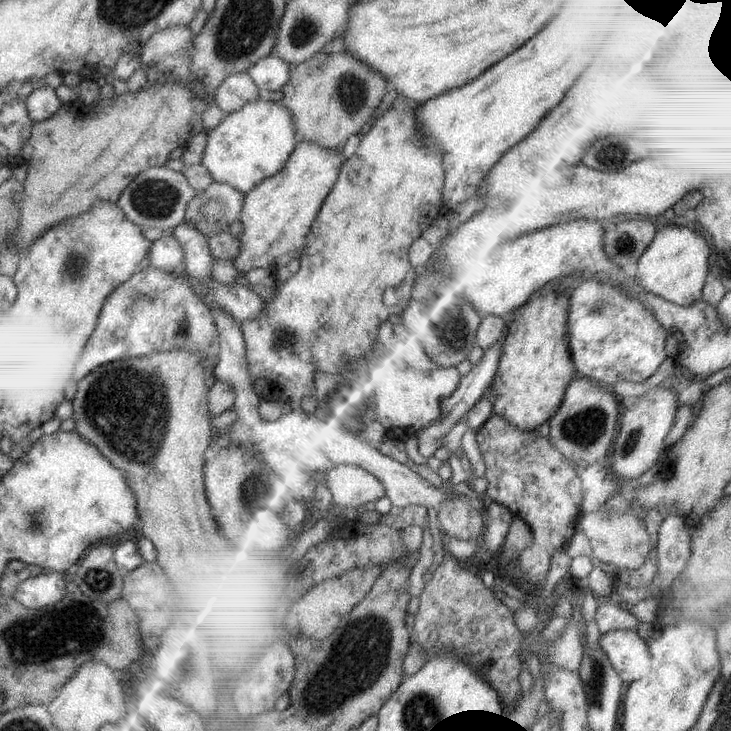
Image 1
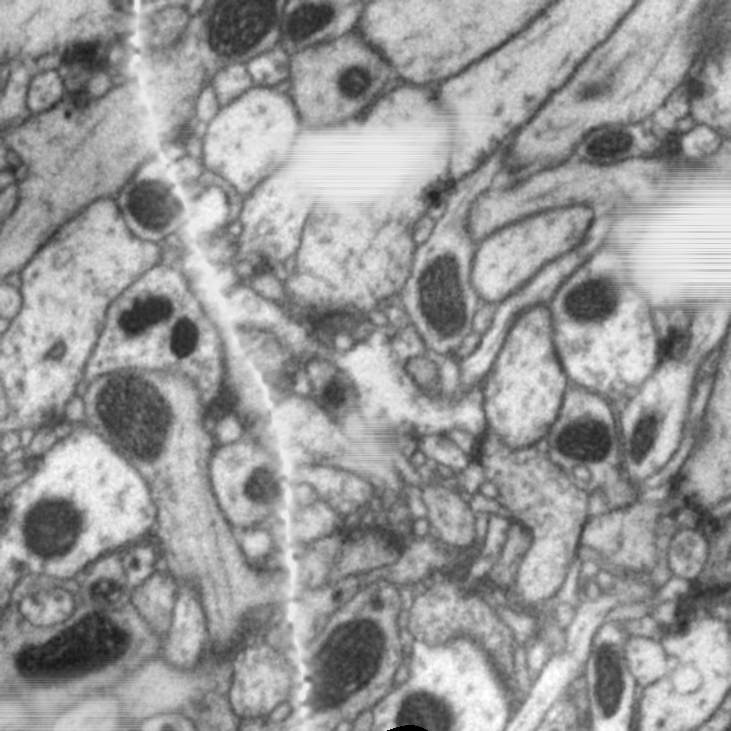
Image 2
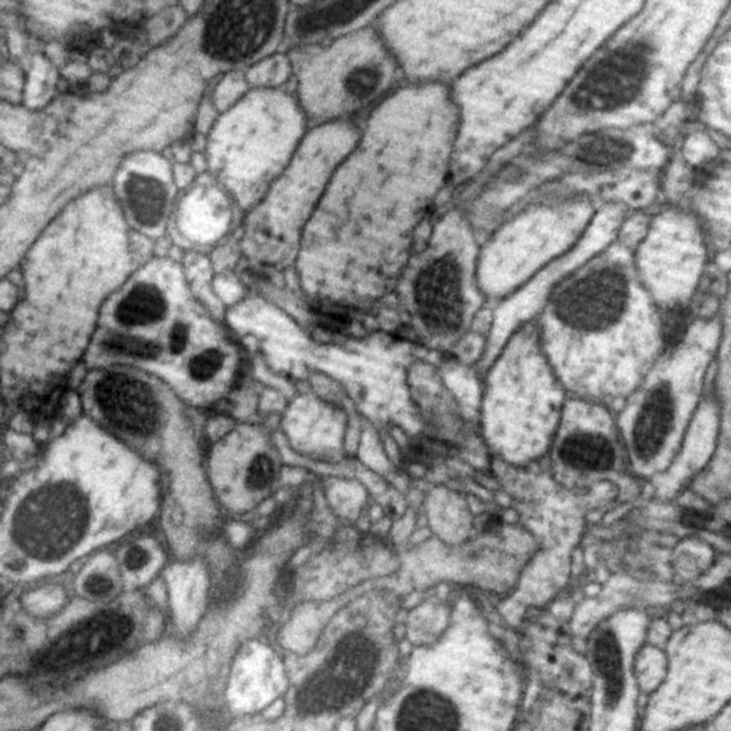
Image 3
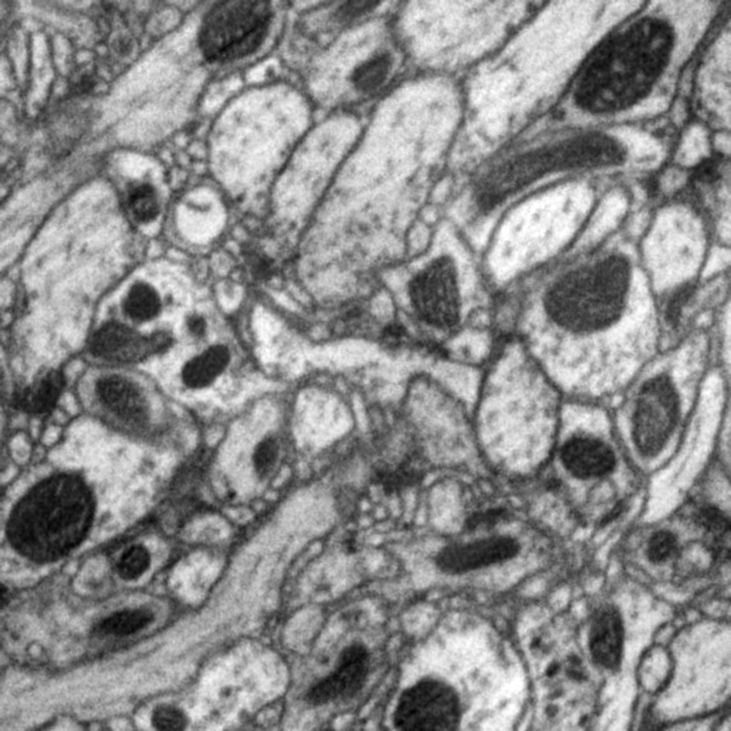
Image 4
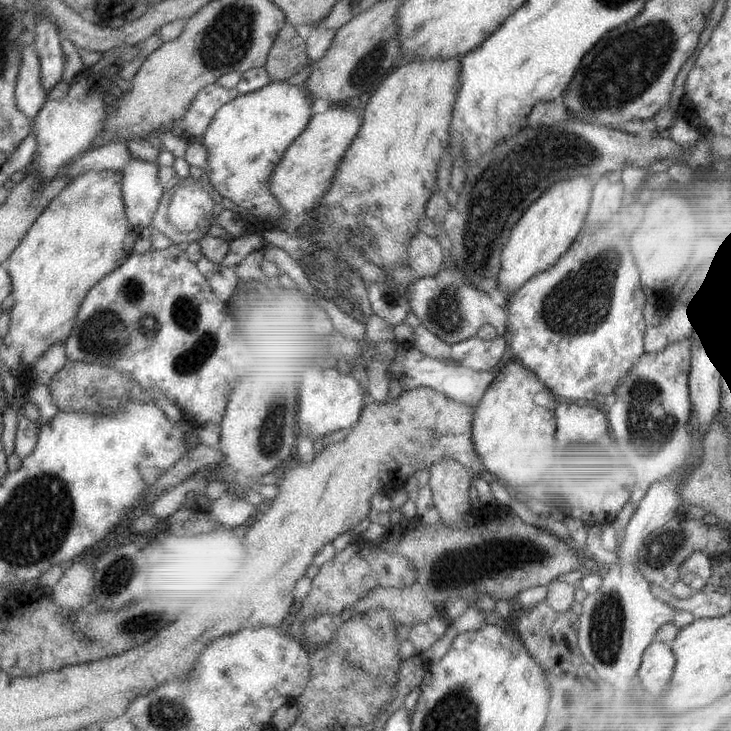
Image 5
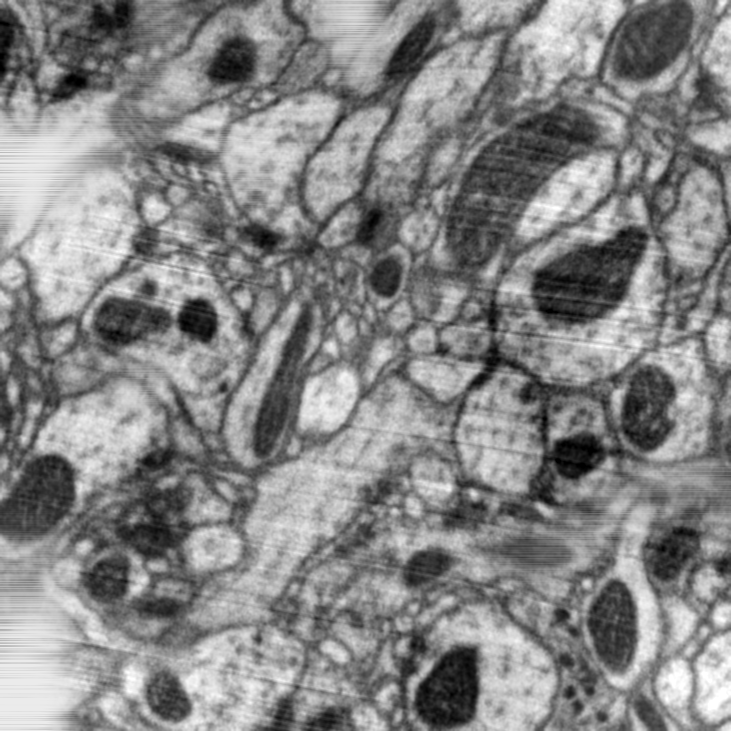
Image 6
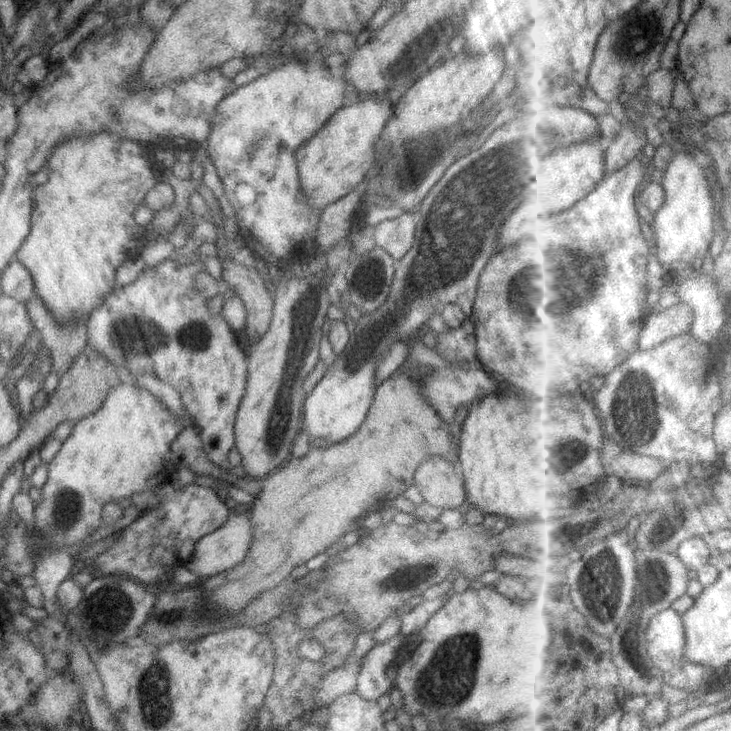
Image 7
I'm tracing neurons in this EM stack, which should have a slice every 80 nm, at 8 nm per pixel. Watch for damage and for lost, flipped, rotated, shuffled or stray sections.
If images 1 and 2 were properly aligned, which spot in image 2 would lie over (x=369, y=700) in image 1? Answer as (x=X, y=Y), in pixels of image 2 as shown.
(x=364, y=702)

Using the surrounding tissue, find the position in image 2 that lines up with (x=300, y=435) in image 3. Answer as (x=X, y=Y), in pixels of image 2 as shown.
(x=296, y=430)

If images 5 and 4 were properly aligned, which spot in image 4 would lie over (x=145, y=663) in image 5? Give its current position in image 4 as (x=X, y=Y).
(x=146, y=658)

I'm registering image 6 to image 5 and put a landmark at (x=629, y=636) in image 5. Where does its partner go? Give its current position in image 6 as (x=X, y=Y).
(x=641, y=649)

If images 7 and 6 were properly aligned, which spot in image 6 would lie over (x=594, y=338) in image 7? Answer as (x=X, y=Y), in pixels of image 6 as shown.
(x=605, y=339)

